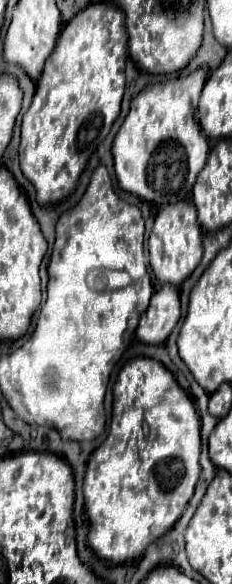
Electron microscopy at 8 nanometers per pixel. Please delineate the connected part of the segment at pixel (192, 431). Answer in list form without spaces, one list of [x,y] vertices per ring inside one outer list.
[[[135,357],[127,361],[113,387],[113,421],[109,439],[89,457],[83,483],[85,509],[91,521],[87,541],[95,555],[111,563],[135,561],[145,553],[149,543],[167,533],[181,517],[195,491],[201,471],[199,455],[199,415],[173,373],[151,357]]]

